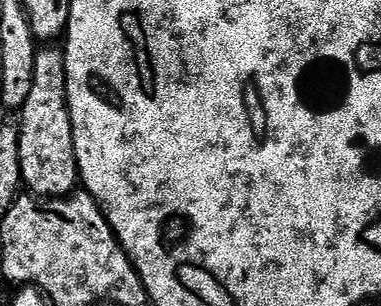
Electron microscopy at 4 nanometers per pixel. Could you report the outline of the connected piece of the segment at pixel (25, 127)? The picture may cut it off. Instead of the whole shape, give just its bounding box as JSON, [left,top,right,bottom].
[16,46,80,198]

